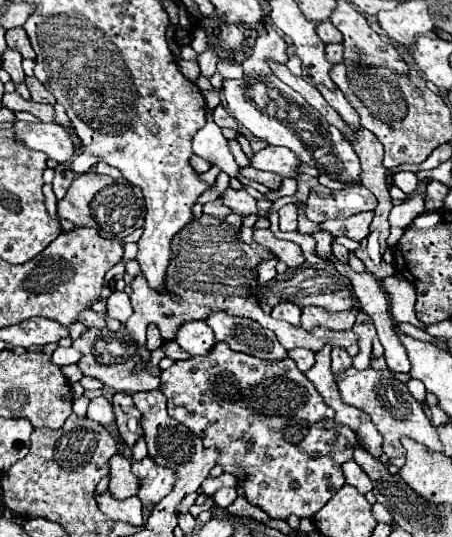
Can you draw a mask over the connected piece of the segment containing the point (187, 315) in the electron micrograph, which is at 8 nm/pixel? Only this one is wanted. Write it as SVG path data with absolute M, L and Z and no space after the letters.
M202 215L200 219L192 219L188 227L184 227L172 243L172 259L168 267L168 279L166 279L166 291L154 291L148 287L144 275L138 275L132 281L132 307L134 313L132 317L124 323L126 331L130 337L140 345L146 347L146 327L148 323L154 323L160 327L164 341L174 339L172 335L176 329L190 321L190 319L206 319L210 311L222 309L228 315L236 317L248 317L258 321L262 327L268 327L274 331L276 339L290 351L296 347L306 347L310 351L320 351L324 345L330 347L340 347L346 349L350 357L358 355L358 343L356 335L352 331L326 331L326 329L316 329L316 331L304 331L302 327L292 327L284 321L276 321L270 315L266 315L254 295L254 287L258 283L256 275L256 265L262 259L274 257L270 251L264 247L252 243L246 245L240 239L238 229L228 225L222 219Z

